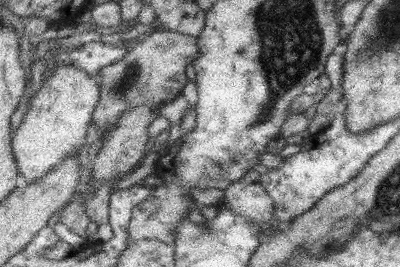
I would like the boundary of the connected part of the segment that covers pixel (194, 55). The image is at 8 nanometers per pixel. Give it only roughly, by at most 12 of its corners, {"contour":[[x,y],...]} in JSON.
{"contour":[[149,31],[97,75],[105,132],[132,107],[162,107],[187,85],[199,40]]}

